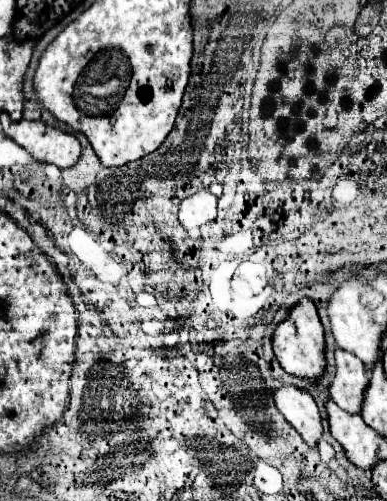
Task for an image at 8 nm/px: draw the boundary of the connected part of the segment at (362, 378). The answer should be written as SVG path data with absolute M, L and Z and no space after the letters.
M343 349L335 351L337 361L337 375L333 379L333 385L329 387L331 399L347 413L361 415L363 395L369 387L369 377L365 373L365 367L357 357L351 353L345 353Z

